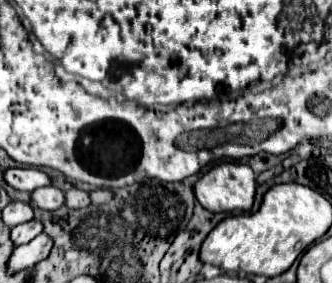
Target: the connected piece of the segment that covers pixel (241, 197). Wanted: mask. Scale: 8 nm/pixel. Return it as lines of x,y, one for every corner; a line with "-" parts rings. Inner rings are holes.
222,162
196,182
194,194
210,212
250,210
254,202
254,172
246,164

